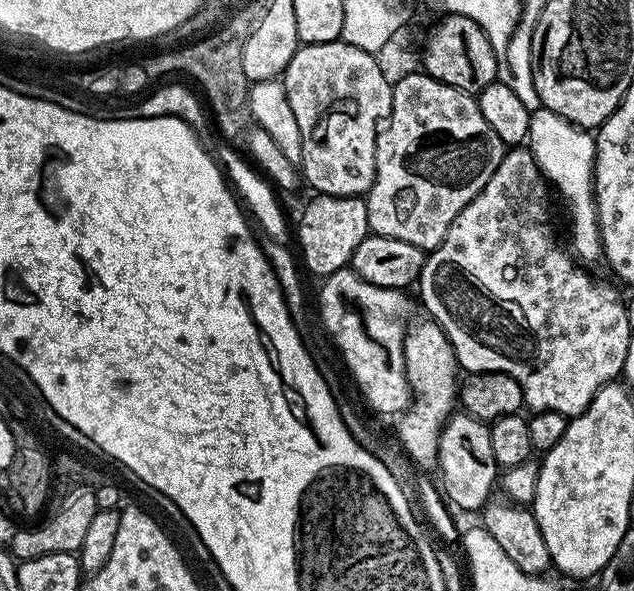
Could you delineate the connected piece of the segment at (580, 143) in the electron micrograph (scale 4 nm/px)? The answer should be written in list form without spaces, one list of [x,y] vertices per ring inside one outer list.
[[[541,106],[538,110],[531,112],[527,139],[529,140],[529,150],[533,153],[539,168],[543,170],[543,176],[547,179],[548,184],[557,191],[559,189],[560,193],[567,198],[567,207],[571,210],[570,250],[580,260],[583,258],[584,264],[600,262],[603,242],[599,236],[599,218],[595,212],[595,135],[590,130],[574,127],[569,121],[565,121],[565,117],[553,113],[548,107]]]

